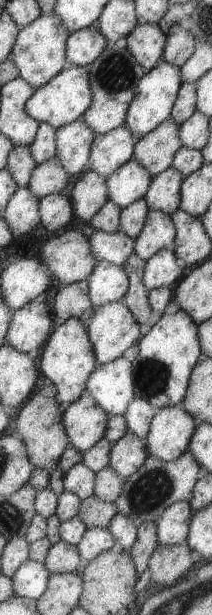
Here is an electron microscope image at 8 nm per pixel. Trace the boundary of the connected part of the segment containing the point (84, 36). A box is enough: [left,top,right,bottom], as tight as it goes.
[68,21,108,67]

